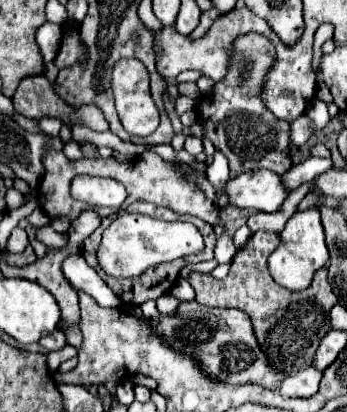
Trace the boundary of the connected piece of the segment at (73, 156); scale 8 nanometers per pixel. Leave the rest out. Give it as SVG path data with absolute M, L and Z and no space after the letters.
M75 140L64 143L62 151L71 161L79 160L83 157L80 145Z

